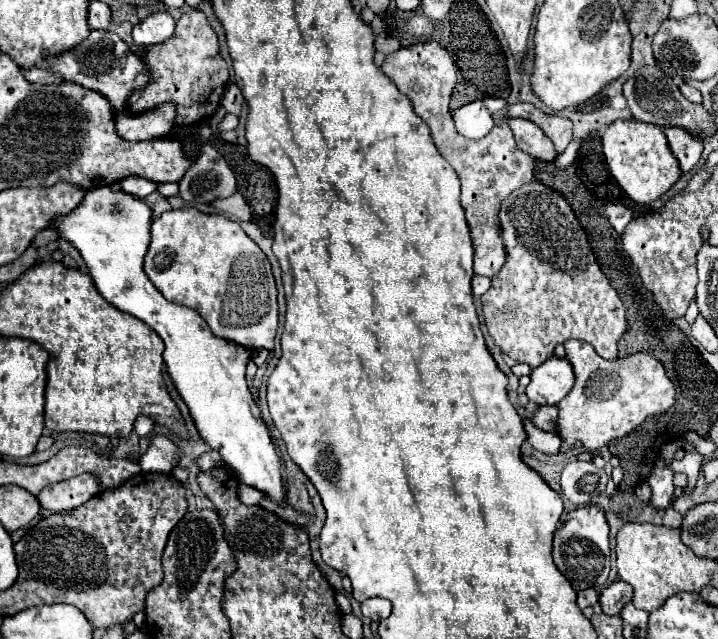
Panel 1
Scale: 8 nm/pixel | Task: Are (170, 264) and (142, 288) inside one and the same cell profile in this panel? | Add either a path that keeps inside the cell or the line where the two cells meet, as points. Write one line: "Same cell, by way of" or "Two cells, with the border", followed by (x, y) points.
Two cells, with the border (154, 218), (151, 227), (151, 242), (144, 258), (144, 272), (154, 283), (154, 286), (170, 302), (192, 308), (193, 311), (198, 313)

